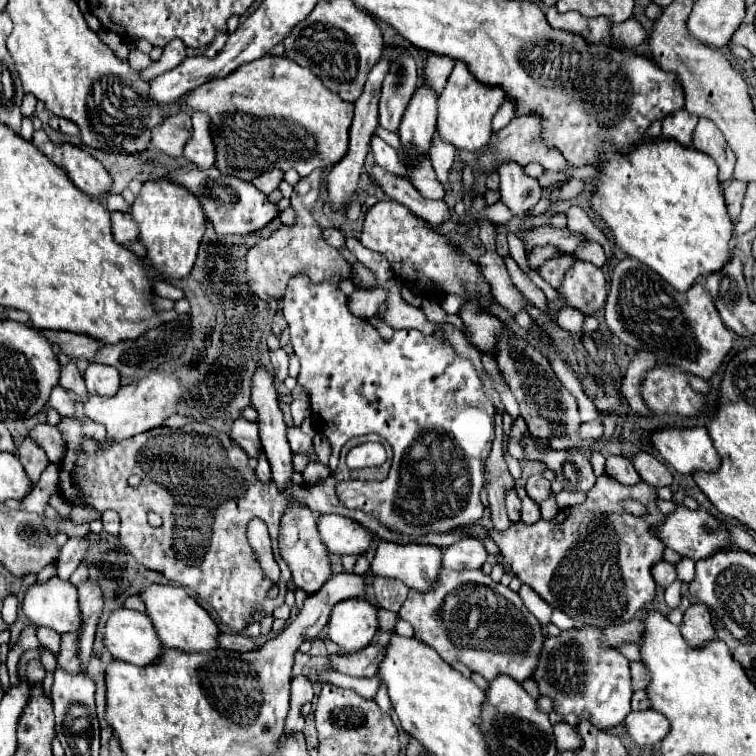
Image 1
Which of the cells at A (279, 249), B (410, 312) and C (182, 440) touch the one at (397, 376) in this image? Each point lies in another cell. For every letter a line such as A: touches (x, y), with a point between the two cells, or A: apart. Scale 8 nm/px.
A: touches (309, 277)
B: touches (418, 330)
C: touches (384, 523)

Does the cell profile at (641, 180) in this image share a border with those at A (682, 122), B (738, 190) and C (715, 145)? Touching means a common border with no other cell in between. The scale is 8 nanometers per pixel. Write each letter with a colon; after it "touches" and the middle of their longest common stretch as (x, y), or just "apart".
A: touches (675, 141)
B: touches (726, 205)
C: touches (710, 158)

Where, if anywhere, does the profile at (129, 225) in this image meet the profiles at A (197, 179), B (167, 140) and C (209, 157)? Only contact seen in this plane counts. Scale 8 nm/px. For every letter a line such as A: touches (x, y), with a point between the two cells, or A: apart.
A: apart
B: apart
C: apart

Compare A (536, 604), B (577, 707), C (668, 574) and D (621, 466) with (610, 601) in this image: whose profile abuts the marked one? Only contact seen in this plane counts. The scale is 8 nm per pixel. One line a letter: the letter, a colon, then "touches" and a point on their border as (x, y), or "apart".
A: touches (538, 595)
B: touches (592, 626)
C: touches (651, 572)
D: touches (621, 483)

